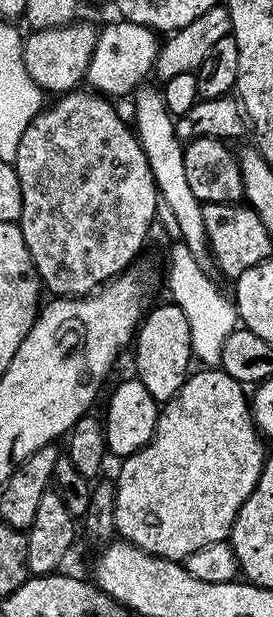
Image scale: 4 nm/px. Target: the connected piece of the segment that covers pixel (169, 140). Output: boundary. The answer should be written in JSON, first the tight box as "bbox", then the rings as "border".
{"bbox":[131,83,214,272],"border":[[[150,83],[140,86],[132,94],[131,102],[137,110],[131,116],[132,124],[143,151],[147,155],[147,163],[151,163],[151,175],[157,184],[157,192],[160,200],[169,204],[169,213],[173,216],[173,221],[177,224],[177,229],[181,235],[180,240],[185,244],[191,255],[195,258],[195,263],[206,272],[214,268],[212,253],[209,249],[209,240],[206,237],[206,227],[203,224],[203,204],[199,199],[195,199],[191,187],[187,184],[187,171],[183,167],[183,155],[185,145],[177,138],[177,126],[175,118],[170,113],[165,102],[164,92],[157,89]]]}

